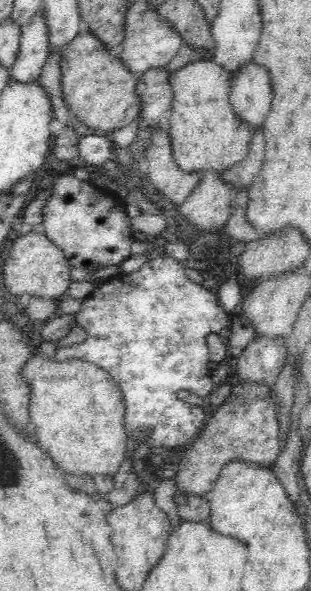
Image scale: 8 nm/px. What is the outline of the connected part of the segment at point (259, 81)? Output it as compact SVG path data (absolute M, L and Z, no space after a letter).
M249 61L241 65L230 78L230 101L236 116L243 121L247 121L251 128L257 128L263 124L263 120L269 114L271 108L271 98L273 98L273 90L271 90L271 78L269 78L269 70L265 66L259 66L255 62Z

